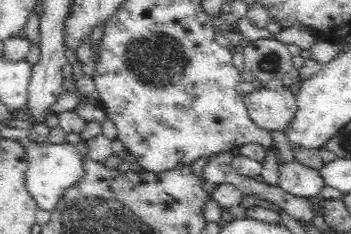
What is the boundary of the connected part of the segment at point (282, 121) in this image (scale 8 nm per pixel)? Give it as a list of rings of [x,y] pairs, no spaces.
[[[290,88],[276,90],[253,90],[243,96],[249,117],[260,127],[271,130],[282,130],[288,120],[294,116],[297,108],[296,96]]]

